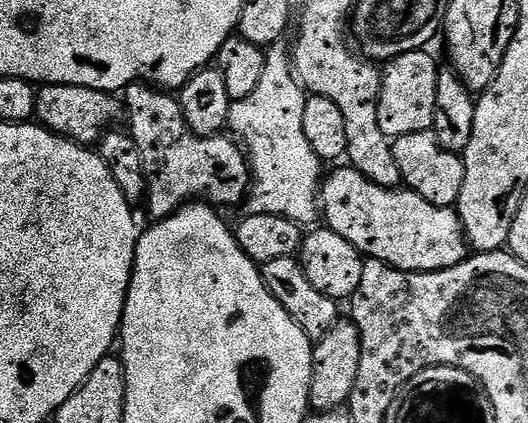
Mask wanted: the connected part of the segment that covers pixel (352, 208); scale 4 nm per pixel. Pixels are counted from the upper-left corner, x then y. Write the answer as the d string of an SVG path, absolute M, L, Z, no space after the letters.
M354 167L346 168L335 169L332 173L330 170L326 174L321 185L321 217L326 228L345 238L364 258L384 261L386 265L406 273L432 273L453 267L468 257L467 238L463 235L463 225L454 208L437 207L406 187L386 189L358 173Z

